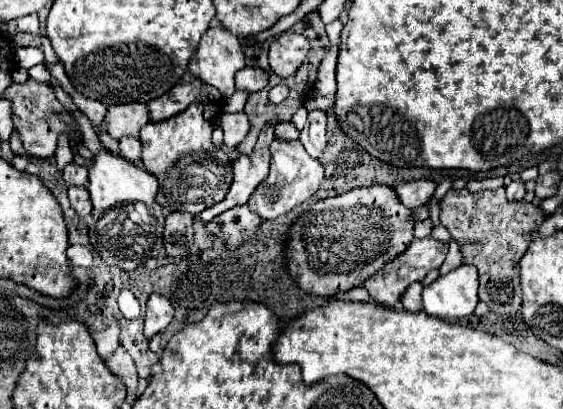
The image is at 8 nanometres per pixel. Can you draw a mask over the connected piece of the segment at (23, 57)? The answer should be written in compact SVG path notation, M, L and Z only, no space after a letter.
M20 47L18 53L16 53L16 61L18 61L20 67L30 69L30 67L34 67L38 63L44 63L44 55L36 47Z

